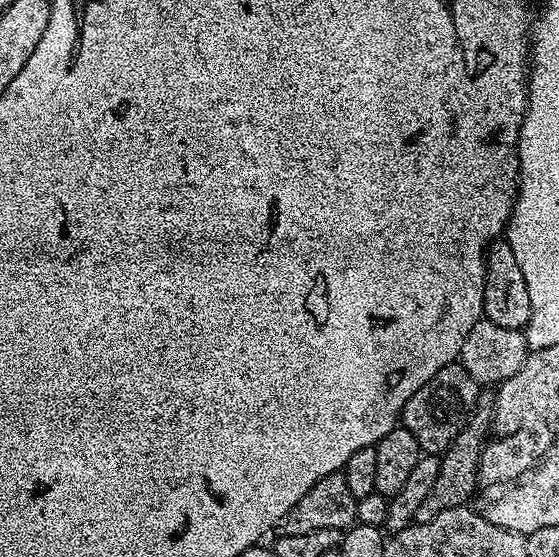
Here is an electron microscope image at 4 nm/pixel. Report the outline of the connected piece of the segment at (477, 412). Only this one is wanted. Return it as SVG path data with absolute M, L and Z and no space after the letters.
M484 391L480 394L479 402L472 410L469 418L464 423L463 429L450 443L450 447L445 449L440 457L440 466L438 467L438 479L434 479L434 487L423 501L422 507L418 507L416 521L429 521L434 519L442 511L459 509L467 506L472 497L472 492L478 486L480 475L480 456L486 444L486 438L489 436L492 427L492 406L494 397L491 392Z

